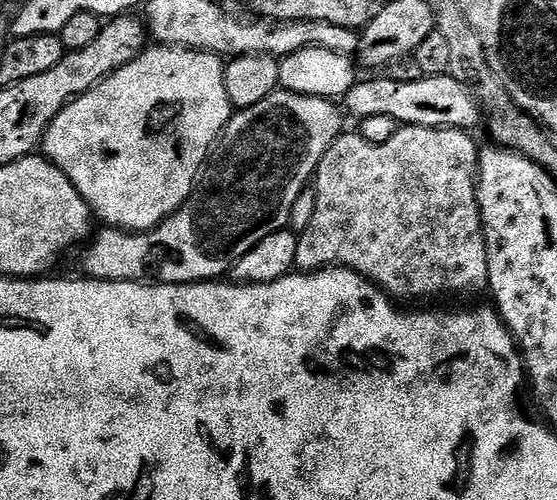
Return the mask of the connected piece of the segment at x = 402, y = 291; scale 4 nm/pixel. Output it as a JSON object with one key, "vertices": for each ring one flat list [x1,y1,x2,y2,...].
{"vertices":[[402,126,388,140,388,144,368,144,361,133,343,132,324,152,318,165,318,172,312,179,312,189,316,192,316,213,312,224,298,234,296,267,302,272,317,272,327,268,345,268,362,274,369,282,386,291,391,298,438,298,441,294,478,294,490,285,488,280,488,252,482,231,482,217,478,207,478,156,480,146,474,143,473,133,452,128,428,128,427,126]]}

